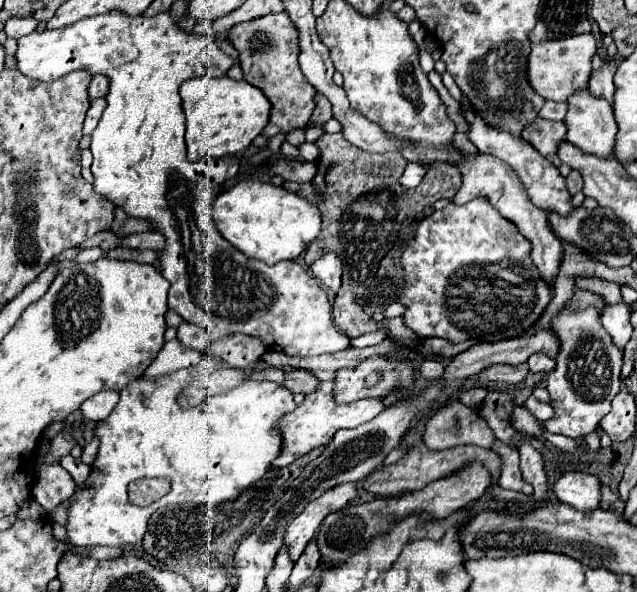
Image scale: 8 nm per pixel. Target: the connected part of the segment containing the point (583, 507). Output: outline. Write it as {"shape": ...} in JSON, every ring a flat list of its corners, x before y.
{"shape":[[564,473,552,485,558,501,568,503,580,511,596,511,600,507,602,483,588,473]]}

